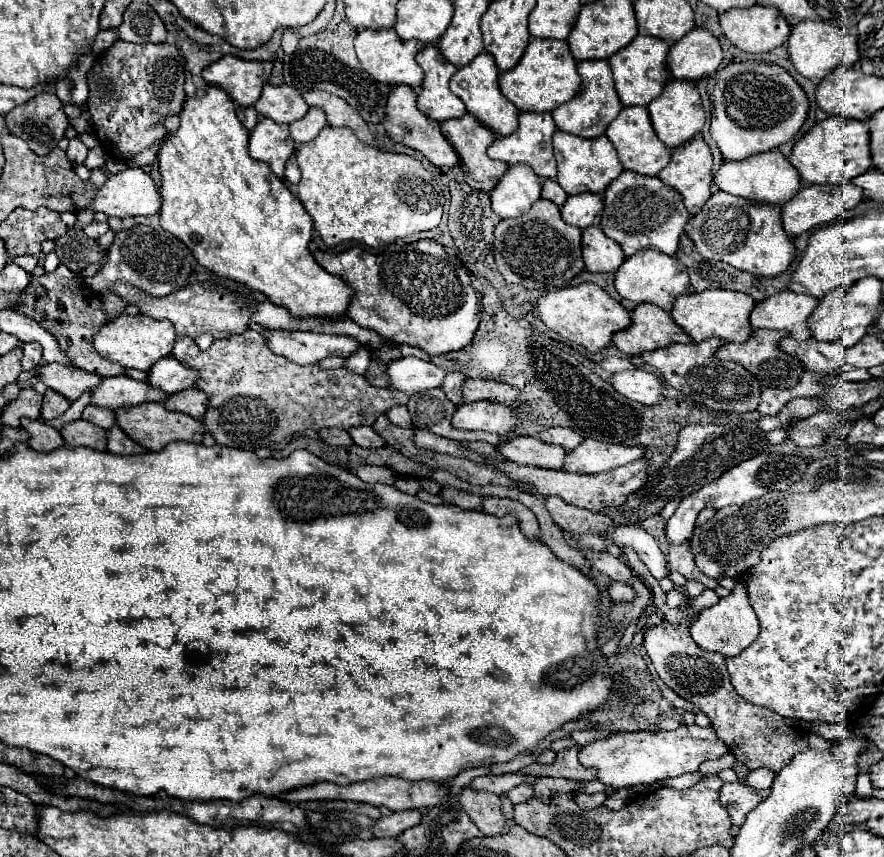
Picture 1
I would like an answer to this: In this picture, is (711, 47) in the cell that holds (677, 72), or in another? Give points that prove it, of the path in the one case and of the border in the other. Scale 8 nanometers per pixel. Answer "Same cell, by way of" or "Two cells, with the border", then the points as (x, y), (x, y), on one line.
Same cell, by way of (692, 57)

